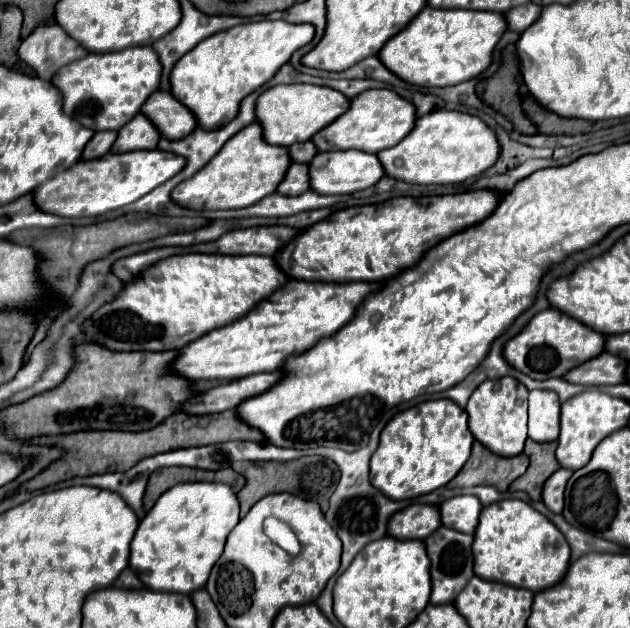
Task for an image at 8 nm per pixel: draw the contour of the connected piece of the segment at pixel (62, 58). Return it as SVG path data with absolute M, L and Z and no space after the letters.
M58 24L38 26L18 48L20 60L32 66L44 80L52 80L58 68L86 54L88 52Z

